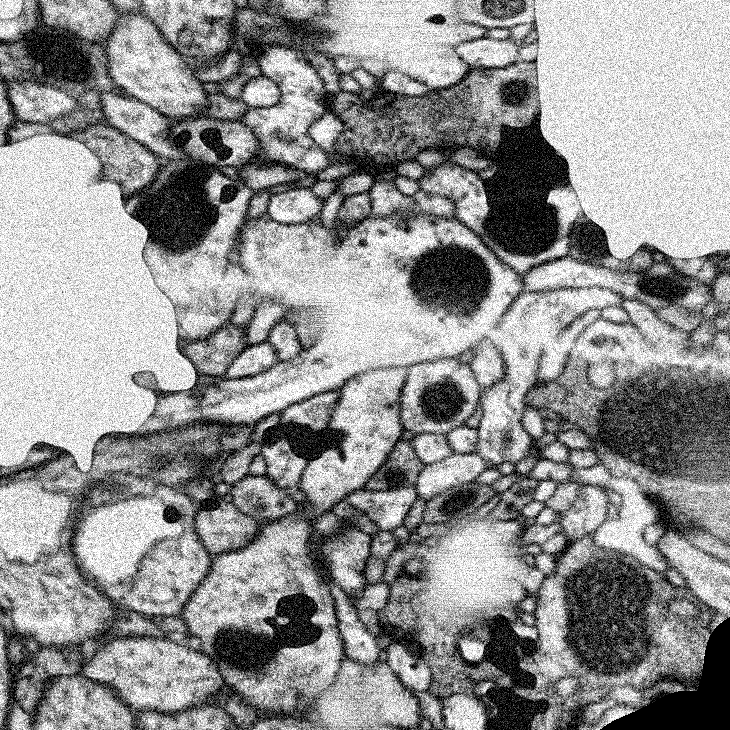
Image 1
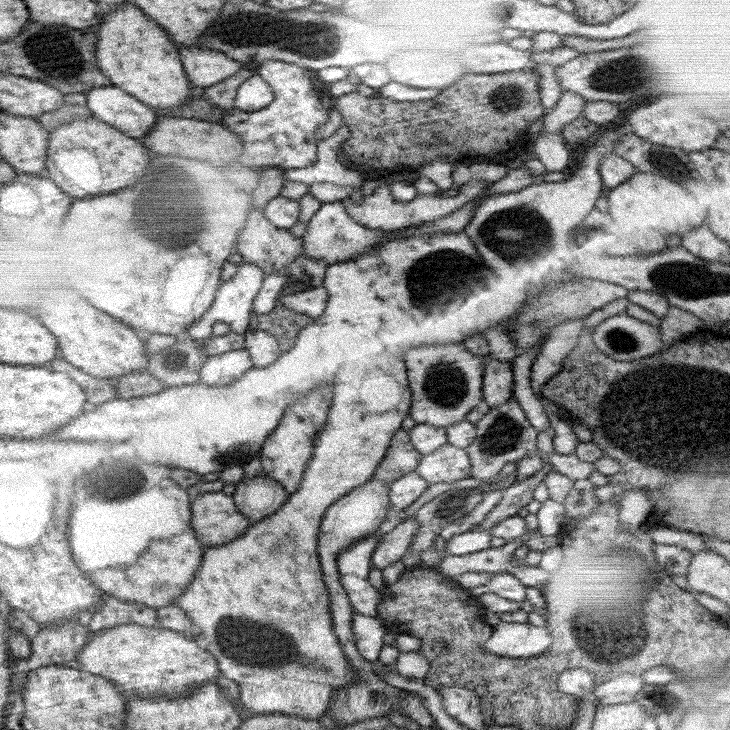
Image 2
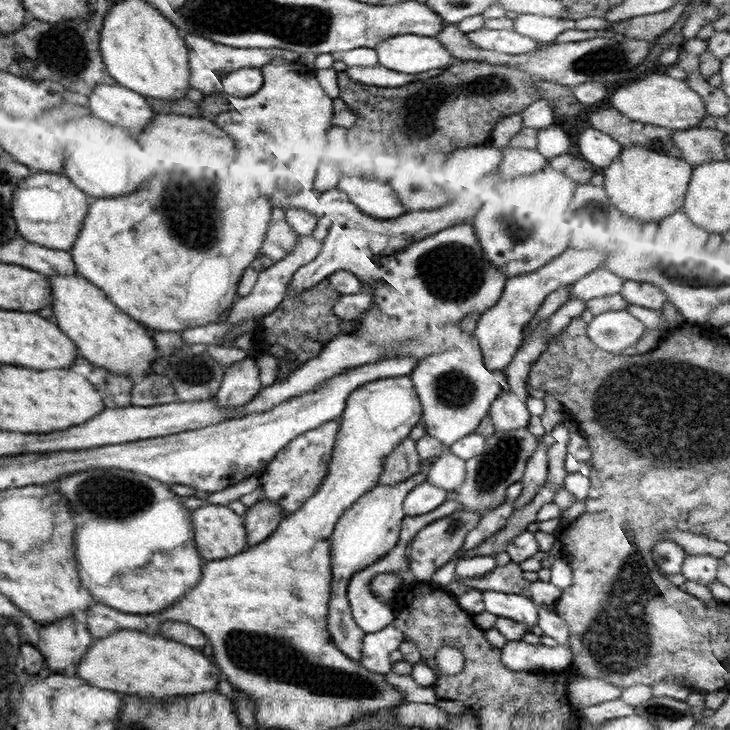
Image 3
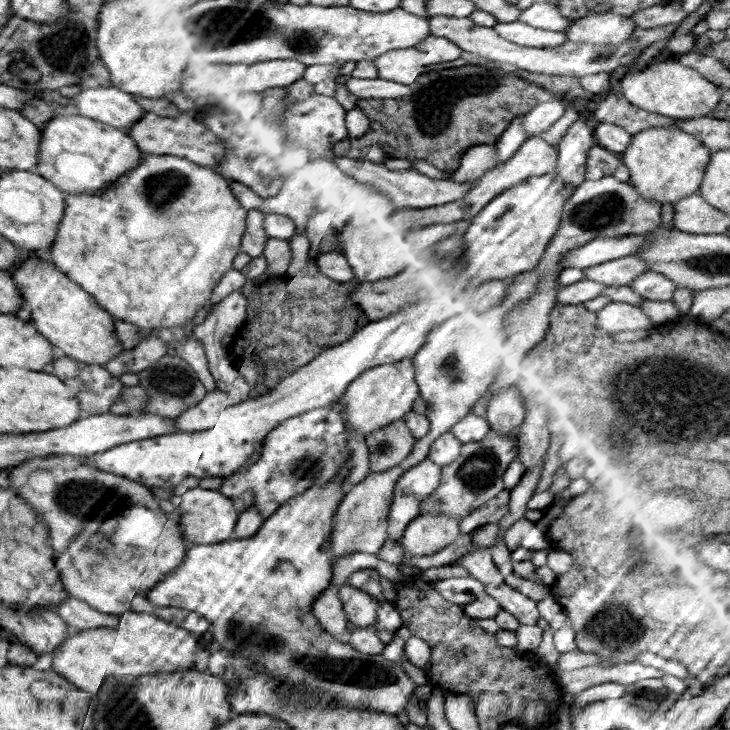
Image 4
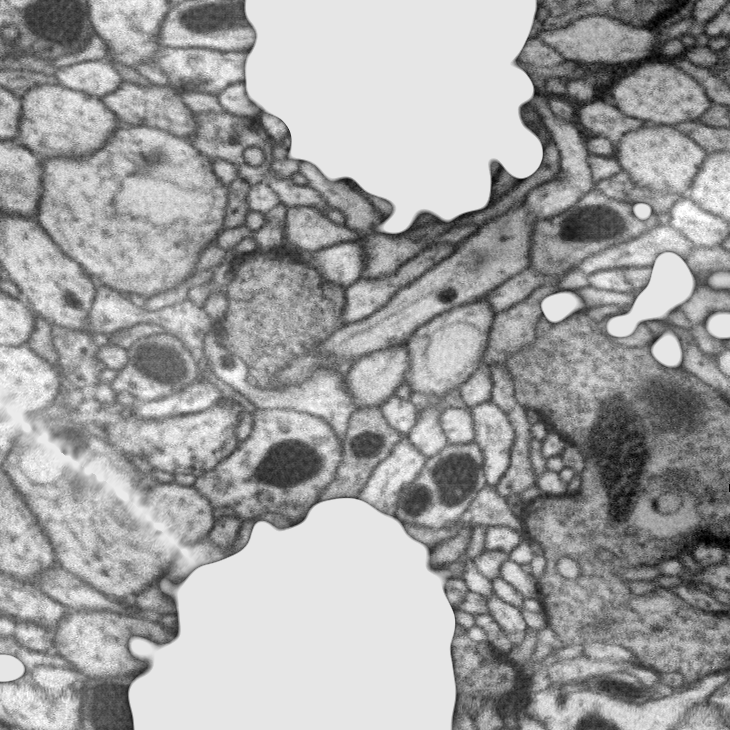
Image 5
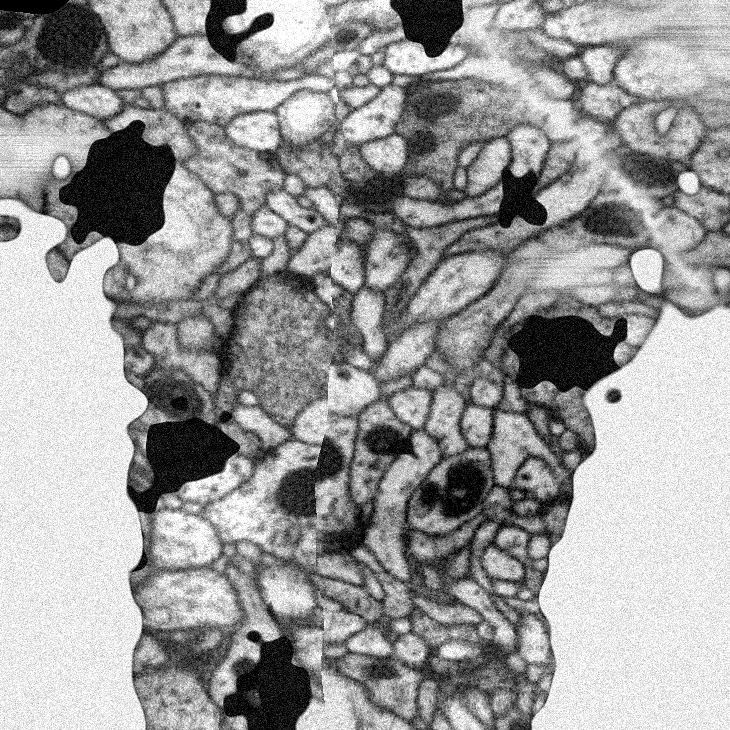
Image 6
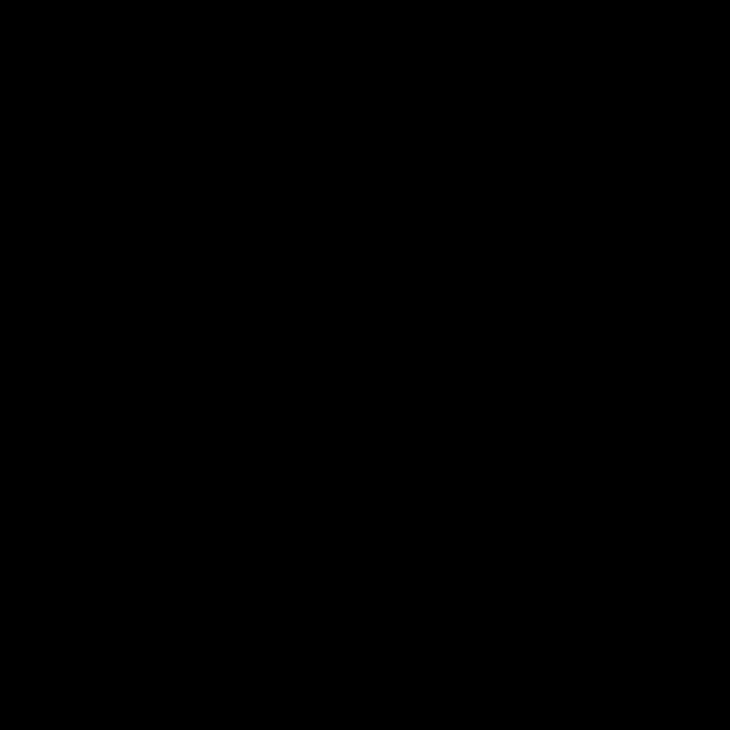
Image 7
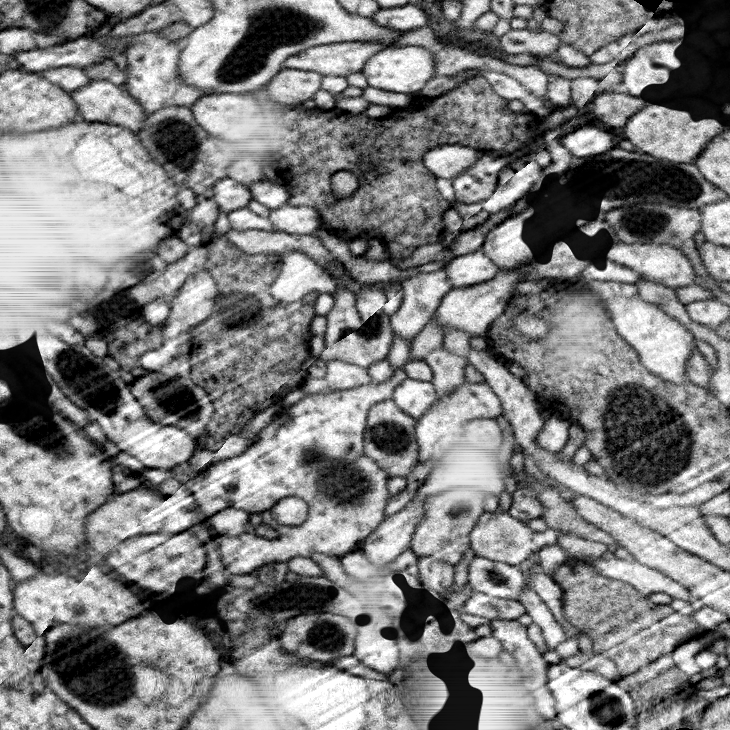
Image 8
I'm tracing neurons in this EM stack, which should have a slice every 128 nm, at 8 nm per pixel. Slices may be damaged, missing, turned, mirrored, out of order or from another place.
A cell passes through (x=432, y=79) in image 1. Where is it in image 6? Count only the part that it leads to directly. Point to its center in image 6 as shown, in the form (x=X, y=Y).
(x=408, y=58)

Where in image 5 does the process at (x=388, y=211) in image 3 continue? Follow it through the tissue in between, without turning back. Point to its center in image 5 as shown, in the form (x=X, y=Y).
(x=383, y=255)

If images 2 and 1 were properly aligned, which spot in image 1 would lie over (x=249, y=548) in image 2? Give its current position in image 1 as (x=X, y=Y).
(x=247, y=553)

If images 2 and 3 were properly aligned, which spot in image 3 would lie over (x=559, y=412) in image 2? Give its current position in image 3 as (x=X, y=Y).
(x=550, y=408)

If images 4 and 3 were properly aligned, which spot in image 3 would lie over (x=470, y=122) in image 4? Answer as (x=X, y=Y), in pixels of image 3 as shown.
(x=454, y=128)

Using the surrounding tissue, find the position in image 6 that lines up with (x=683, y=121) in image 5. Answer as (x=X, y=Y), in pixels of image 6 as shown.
(x=685, y=103)

